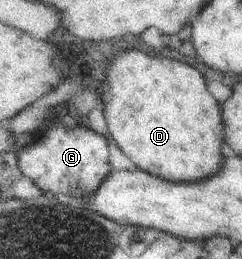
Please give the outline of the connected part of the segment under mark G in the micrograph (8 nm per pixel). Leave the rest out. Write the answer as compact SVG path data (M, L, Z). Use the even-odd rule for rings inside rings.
M77 114L59 117L41 140L23 147L18 154L18 166L23 175L32 179L44 192L65 193L65 201L91 198L114 172L109 153L109 138L83 125Z

